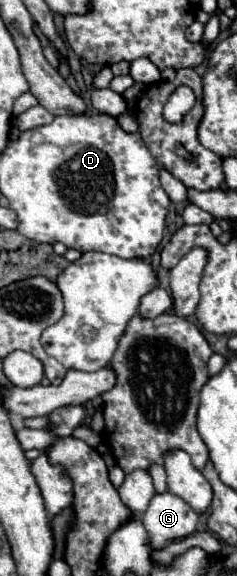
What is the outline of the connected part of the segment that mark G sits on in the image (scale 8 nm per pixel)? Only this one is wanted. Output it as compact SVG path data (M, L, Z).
M171 492L155 494L149 502L149 508L141 514L141 522L149 532L153 548L163 548L171 540L193 534L197 520L199 516L195 514L195 510L191 510L191 506L183 502L183 498Z

